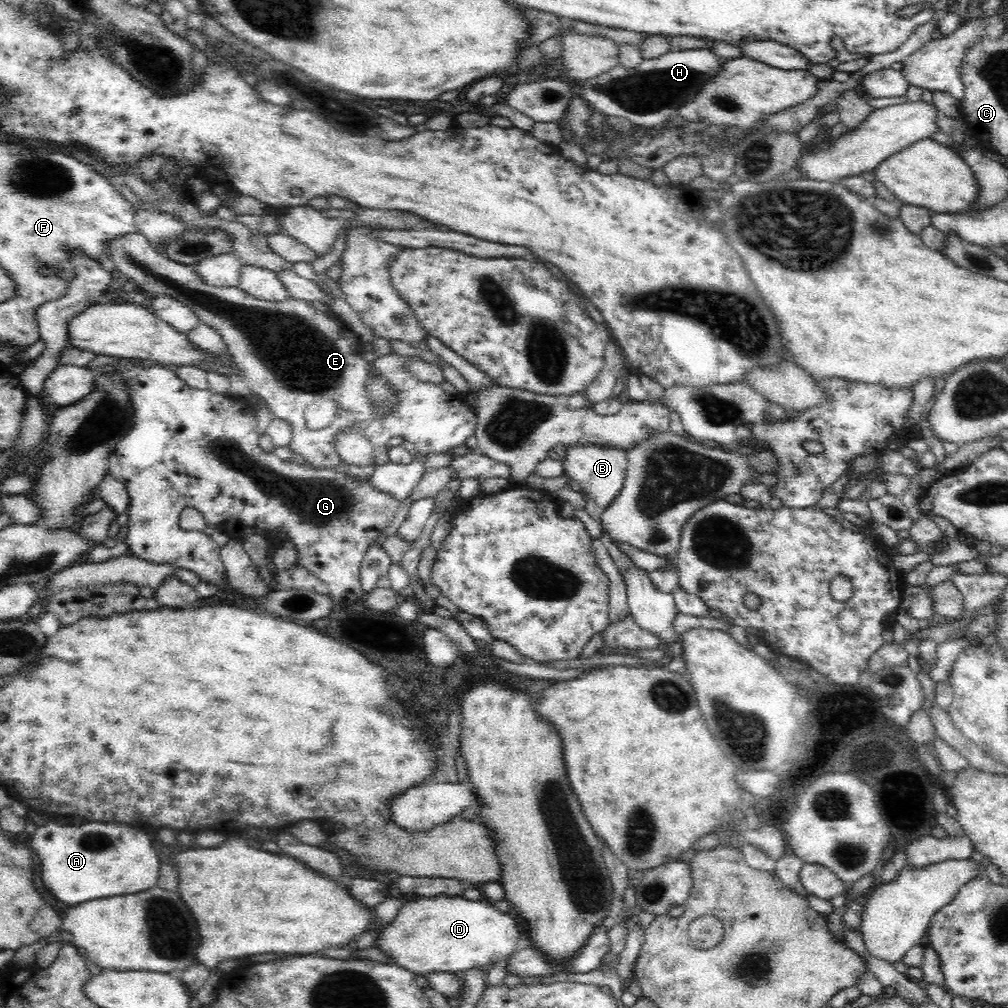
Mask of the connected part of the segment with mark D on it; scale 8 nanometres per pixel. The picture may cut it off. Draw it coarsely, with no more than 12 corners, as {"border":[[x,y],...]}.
{"border":[[461,896],[405,900],[376,947],[425,976],[508,960],[516,916]]}

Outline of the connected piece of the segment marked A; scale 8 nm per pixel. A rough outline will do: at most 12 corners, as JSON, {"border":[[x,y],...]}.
{"border":[[46,822],[30,848],[69,906],[150,890],[162,866],[126,823]]}

